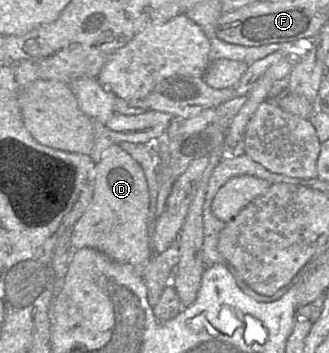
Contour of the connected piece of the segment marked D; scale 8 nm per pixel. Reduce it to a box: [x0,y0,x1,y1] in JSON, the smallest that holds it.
[73,145,153,276]

